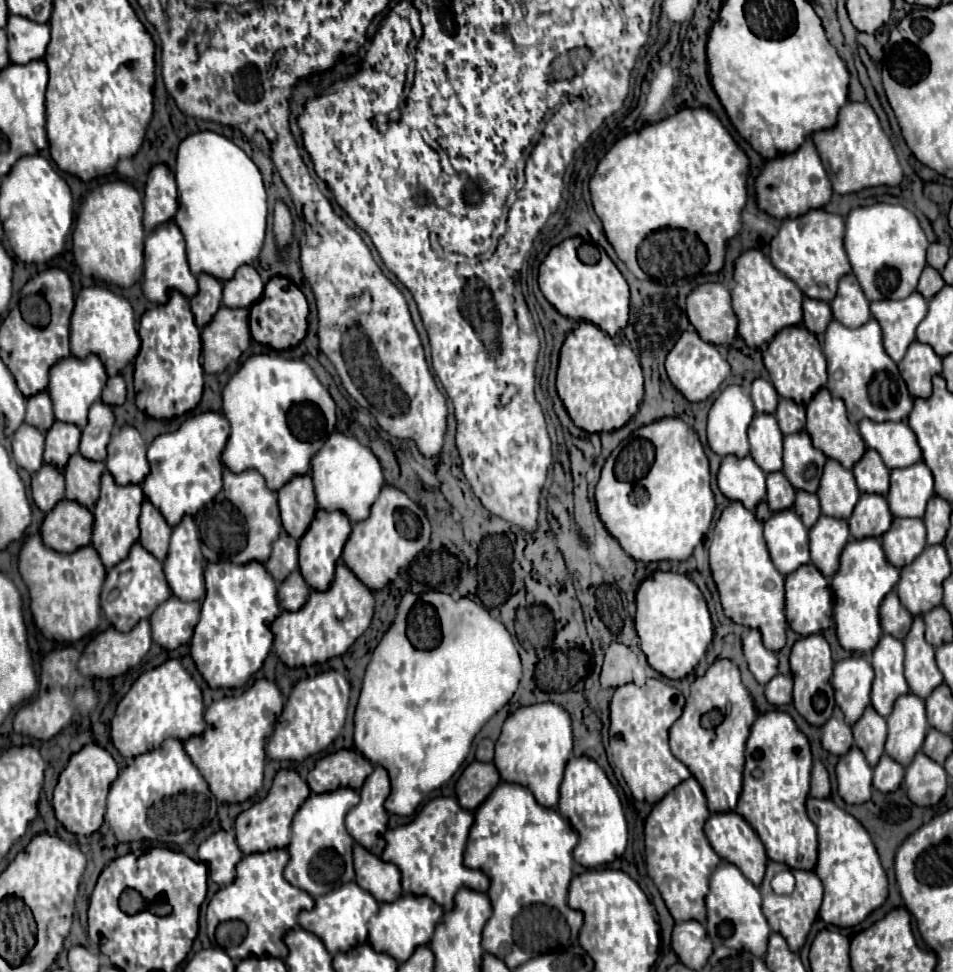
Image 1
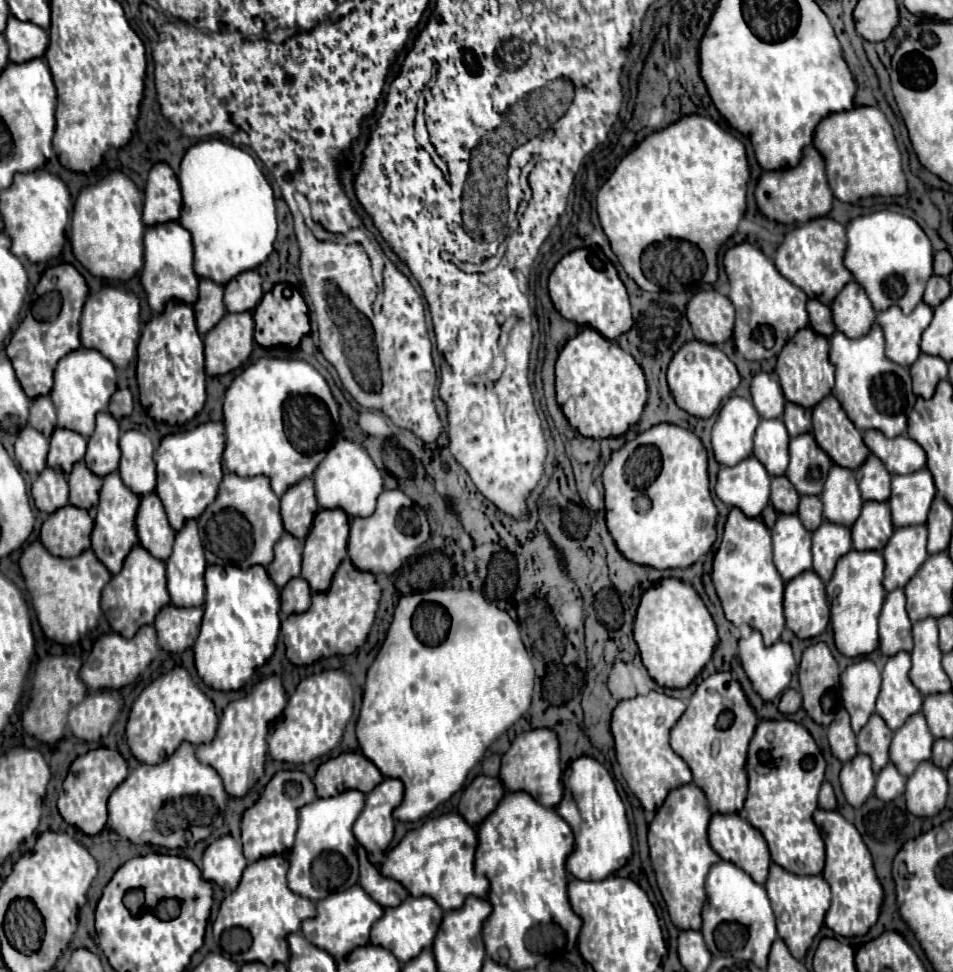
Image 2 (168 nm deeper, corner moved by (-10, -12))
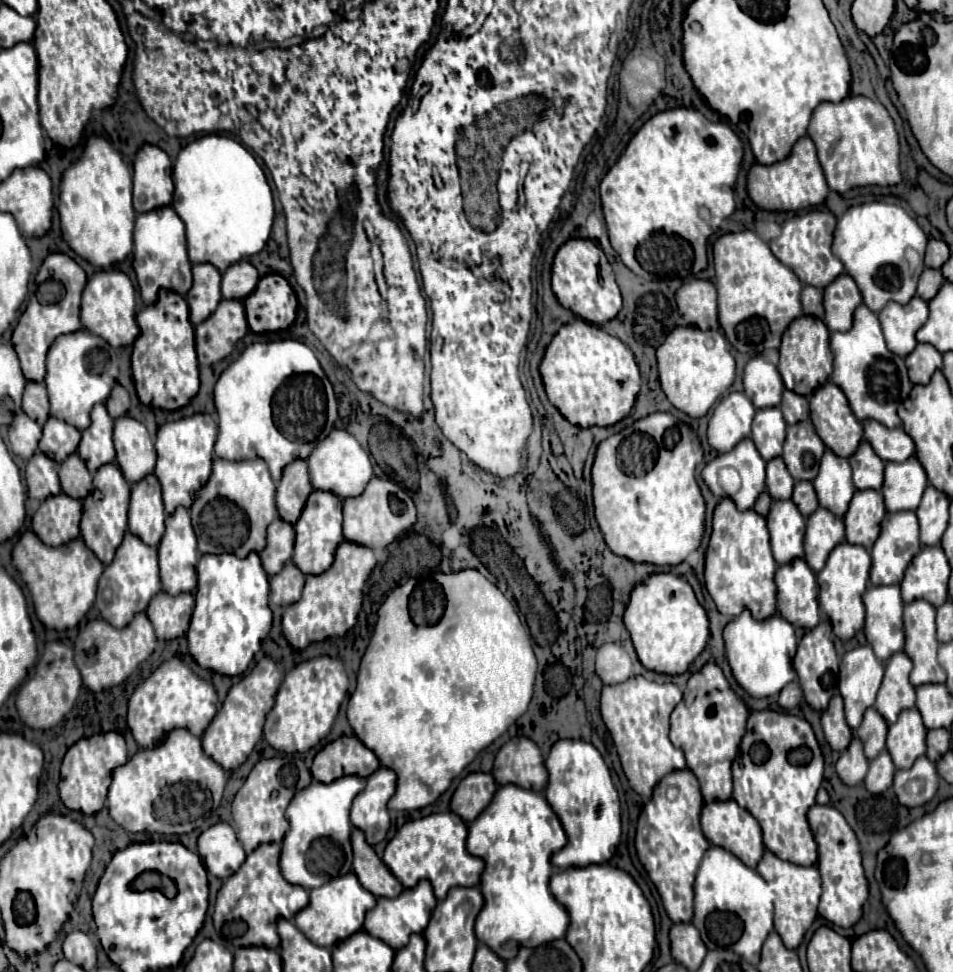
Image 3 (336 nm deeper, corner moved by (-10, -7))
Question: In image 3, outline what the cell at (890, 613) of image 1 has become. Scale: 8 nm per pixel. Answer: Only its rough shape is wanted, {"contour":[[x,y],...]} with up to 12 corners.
{"contour":[[897,585],[865,591],[865,637],[885,661],[905,645]]}

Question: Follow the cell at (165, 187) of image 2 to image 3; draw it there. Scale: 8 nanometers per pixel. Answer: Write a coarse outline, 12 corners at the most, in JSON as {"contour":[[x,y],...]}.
{"contour":[[155,145],[133,161],[137,213],[173,197],[173,163]]}

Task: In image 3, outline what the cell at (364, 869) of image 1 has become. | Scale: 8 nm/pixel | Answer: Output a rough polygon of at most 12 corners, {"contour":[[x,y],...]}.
{"contour":[[361,829],[351,831],[353,871],[375,897],[403,891]]}

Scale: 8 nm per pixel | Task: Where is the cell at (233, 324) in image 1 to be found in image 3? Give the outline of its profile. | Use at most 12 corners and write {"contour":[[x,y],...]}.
{"contour":[[223,299],[195,325],[199,365],[225,359],[247,333],[245,307]]}

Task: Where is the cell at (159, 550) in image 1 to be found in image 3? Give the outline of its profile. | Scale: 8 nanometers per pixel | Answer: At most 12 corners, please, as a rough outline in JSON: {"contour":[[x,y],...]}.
{"contour":[[155,475],[133,483],[129,533],[157,547],[165,533]]}

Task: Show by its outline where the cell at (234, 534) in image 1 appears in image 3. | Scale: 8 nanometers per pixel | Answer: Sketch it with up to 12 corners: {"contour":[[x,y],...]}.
{"contour":[[213,457],[191,523],[201,553],[265,549],[277,517],[263,459]]}

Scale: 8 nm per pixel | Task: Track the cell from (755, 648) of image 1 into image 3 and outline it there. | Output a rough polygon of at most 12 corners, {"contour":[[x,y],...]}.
{"contour":[[747,609],[723,629],[735,681],[751,697],[795,679],[793,627]]}

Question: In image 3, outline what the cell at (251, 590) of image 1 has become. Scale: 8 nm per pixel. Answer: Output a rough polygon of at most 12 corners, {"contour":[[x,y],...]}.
{"contour":[[257,553],[201,555],[189,653],[241,675],[271,629]]}

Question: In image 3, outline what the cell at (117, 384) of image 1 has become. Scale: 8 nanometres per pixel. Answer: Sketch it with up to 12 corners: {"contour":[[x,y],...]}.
{"contour":[[115,385],[105,405],[113,419],[129,409],[129,393]]}

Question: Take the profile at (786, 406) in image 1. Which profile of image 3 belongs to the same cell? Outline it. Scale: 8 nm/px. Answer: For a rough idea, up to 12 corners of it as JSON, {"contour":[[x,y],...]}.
{"contour":[[785,389],[779,409],[787,423],[809,417],[809,399]]}

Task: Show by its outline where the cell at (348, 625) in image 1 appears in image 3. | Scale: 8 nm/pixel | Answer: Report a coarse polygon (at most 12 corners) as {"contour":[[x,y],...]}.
{"contour":[[347,539],[283,613],[293,649],[357,623],[377,559]]}

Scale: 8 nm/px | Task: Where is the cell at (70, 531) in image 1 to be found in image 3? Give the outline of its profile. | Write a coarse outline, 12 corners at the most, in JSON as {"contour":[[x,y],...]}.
{"contour":[[59,493],[31,519],[49,547],[79,537],[81,501]]}

